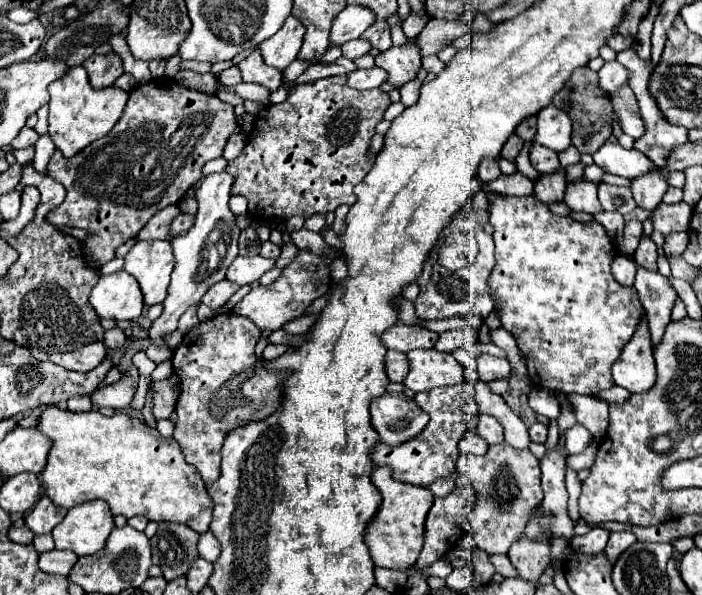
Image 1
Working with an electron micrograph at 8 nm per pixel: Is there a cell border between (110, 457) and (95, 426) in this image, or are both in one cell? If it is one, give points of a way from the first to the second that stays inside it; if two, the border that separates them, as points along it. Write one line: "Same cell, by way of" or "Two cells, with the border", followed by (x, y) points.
Same cell, by way of (106, 442)

